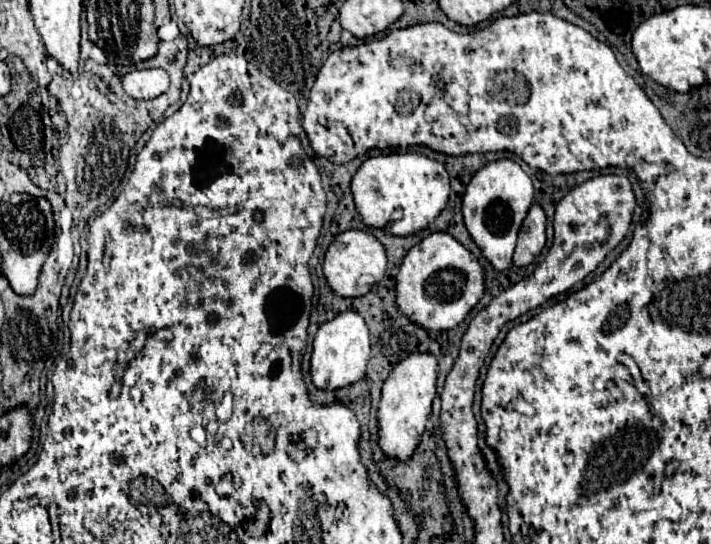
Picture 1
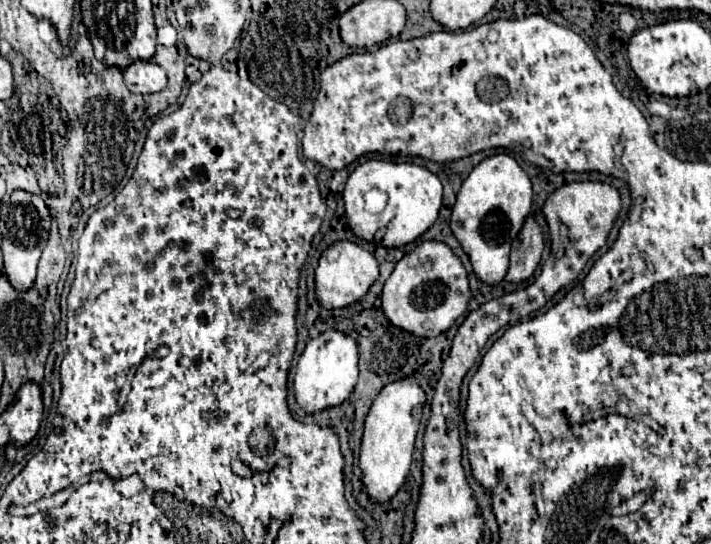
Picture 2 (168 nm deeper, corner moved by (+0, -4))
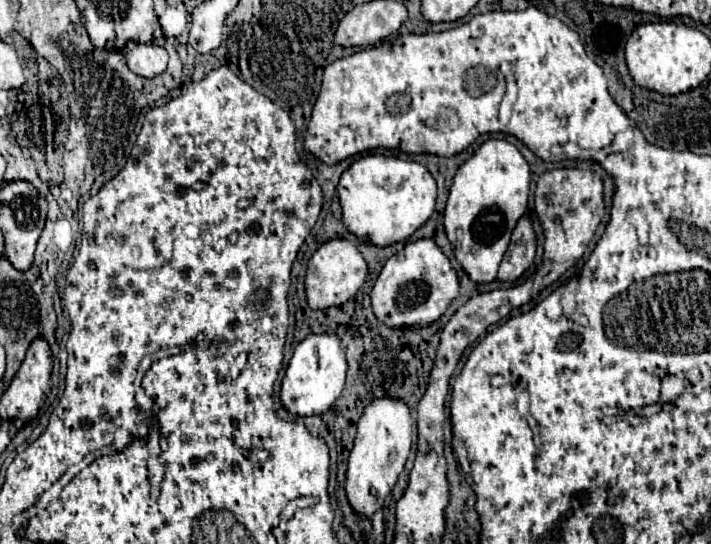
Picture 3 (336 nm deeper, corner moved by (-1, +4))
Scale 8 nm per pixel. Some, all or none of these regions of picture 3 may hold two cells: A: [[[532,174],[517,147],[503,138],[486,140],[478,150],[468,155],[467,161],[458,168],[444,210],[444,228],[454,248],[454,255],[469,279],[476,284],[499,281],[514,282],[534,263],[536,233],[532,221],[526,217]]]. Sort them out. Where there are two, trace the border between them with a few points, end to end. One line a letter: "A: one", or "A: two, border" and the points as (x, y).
A: two, border (524, 215), (513, 228), (509, 243), (498, 265), (497, 278)

